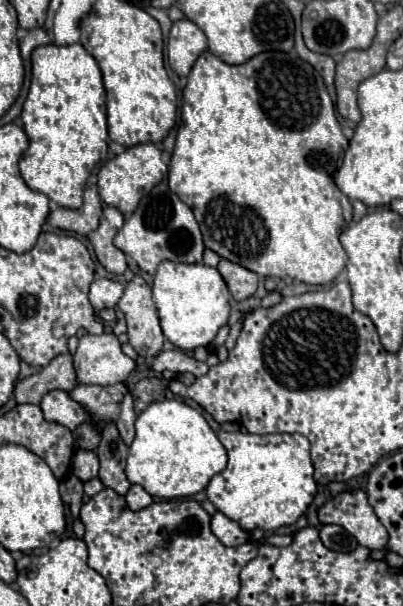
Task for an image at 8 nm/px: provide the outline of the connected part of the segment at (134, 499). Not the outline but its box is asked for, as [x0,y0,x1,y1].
[126,484,152,510]

